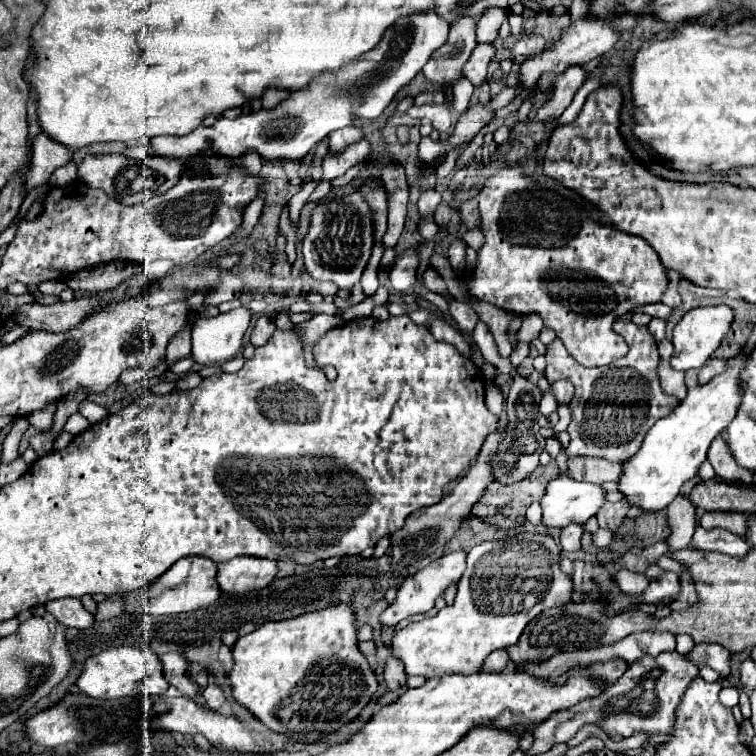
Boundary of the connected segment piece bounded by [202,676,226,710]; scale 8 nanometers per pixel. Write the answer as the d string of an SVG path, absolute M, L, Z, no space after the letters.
M210 676L210 682L208 682L208 688L204 690L202 698L204 698L206 706L208 706L208 708L212 708L212 710L220 710L220 708L224 706L226 698L224 698L224 694L222 694L220 686L218 686L218 684L214 682L214 676Z

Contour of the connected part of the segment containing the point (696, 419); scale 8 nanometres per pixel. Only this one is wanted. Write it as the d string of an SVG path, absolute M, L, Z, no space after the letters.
M742 352L728 362L728 370L712 378L704 386L694 386L688 396L668 414L660 418L646 434L638 454L630 458L622 468L622 478L618 480L618 492L632 508L644 512L660 512L666 508L680 492L682 484L698 474L700 464L706 460L706 452L712 440L726 430L726 426L736 416L738 404L742 400L740 372L748 356Z

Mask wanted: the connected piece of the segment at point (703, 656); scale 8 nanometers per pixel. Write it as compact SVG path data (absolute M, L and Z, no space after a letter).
M702 644L700 648L696 648L696 656L692 660L696 664L704 662L704 664L712 666L724 678L730 674L730 652L726 648L722 648L720 644Z

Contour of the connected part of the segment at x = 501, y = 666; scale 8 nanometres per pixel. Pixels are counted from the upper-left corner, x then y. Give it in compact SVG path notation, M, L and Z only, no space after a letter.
M498 650L498 652L492 652L486 662L484 662L484 668L482 672L502 672L510 666L508 662L508 652L506 650Z

